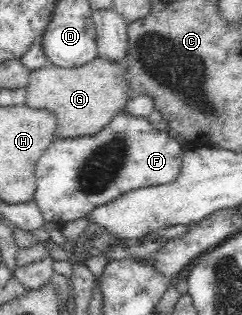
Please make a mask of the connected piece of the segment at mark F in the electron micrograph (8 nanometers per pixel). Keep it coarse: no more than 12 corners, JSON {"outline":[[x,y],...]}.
{"outline":[[123,111],[36,163],[45,221],[173,181],[185,149]]}

